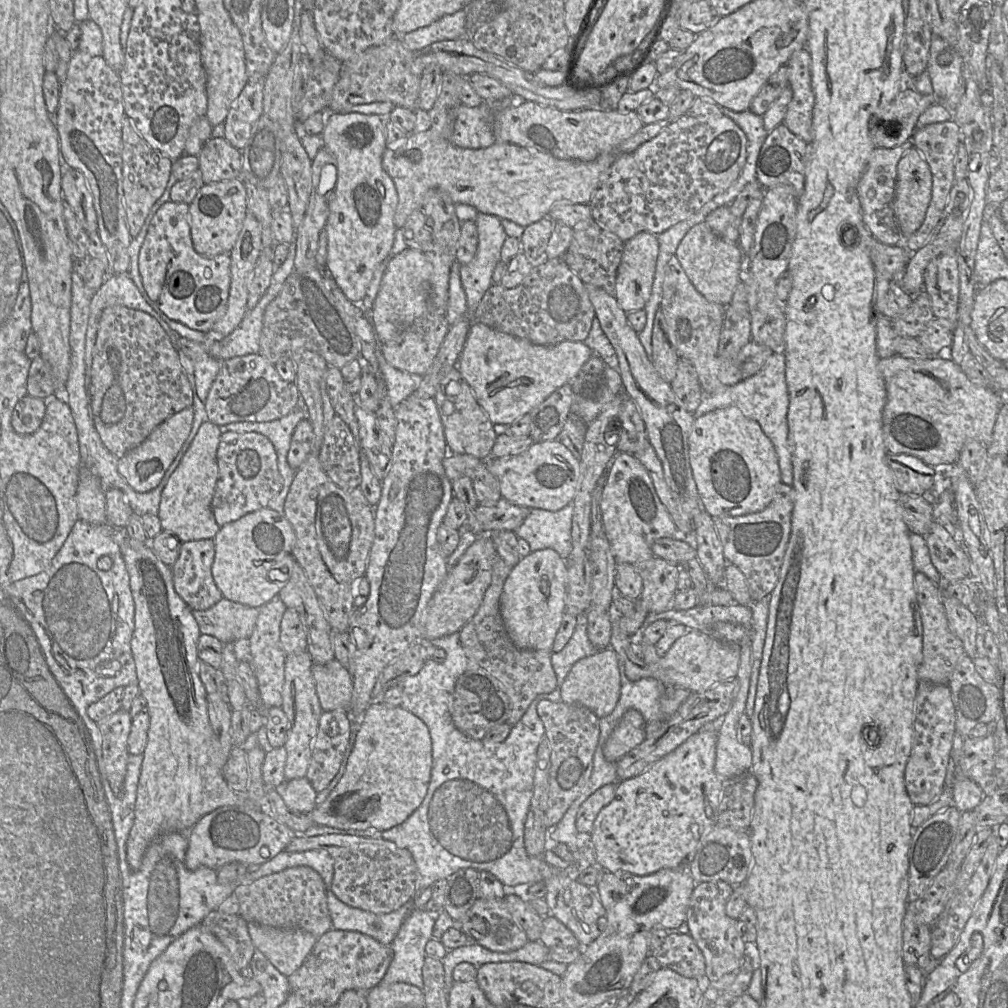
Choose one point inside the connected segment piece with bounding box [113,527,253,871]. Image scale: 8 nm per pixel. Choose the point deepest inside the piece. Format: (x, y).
(179, 783)

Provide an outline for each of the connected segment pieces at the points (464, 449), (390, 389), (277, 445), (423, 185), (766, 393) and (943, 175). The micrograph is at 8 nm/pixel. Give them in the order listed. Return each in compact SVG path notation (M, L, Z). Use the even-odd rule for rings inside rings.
M457 367L452 368L440 381L434 395L449 452L469 454L481 460L491 457L491 449L497 434L493 423L477 403L468 383L461 376Z
M378 343L377 347L377 359L380 378L384 387L384 396L395 408L406 398L414 394L421 384L422 376L391 366L381 351L380 343Z
M294 409L286 416L267 422L233 422L220 426L222 432L257 432L266 436L273 444L276 454L278 469L283 479L281 491L268 502L268 508L283 513L286 496L295 477L296 470L292 469L287 461L294 429L300 421L306 418L302 409Z
M664 119L644 124L632 137L588 162L559 159L534 148L499 141L487 148L462 148L432 129L413 131L403 145L387 144L382 158L383 169L393 180L398 195L394 224L396 228L403 228L408 216L422 208L426 192L439 189L455 204L468 204L478 212L508 219L526 227L548 217L555 204L588 204L601 174L620 155L635 151L670 123Z
M773 352L762 368L754 375L724 389L704 395L694 416L699 417L709 411L735 406L748 418L756 421L765 435L774 445L779 468L781 473L781 483L792 486L793 466L792 466L792 445L789 440L789 428L787 413L789 407L789 394L785 376L785 355L784 352Z
M951 119L916 129L911 141L928 163L932 174L931 201L927 208L924 221L920 228L910 236L905 237L902 243L911 253L914 253L929 240L947 204L949 193L955 182L954 159L958 145L961 142L961 131L958 124Z

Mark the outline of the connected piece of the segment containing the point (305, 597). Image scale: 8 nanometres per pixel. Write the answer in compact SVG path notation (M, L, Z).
M295 561L288 570L288 579L277 595L287 609L294 609L307 633L307 649L314 663L326 664L334 660L333 628L325 618L316 593L304 570Z

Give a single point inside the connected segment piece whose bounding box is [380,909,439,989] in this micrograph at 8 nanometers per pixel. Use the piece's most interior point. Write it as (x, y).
(408, 947)

